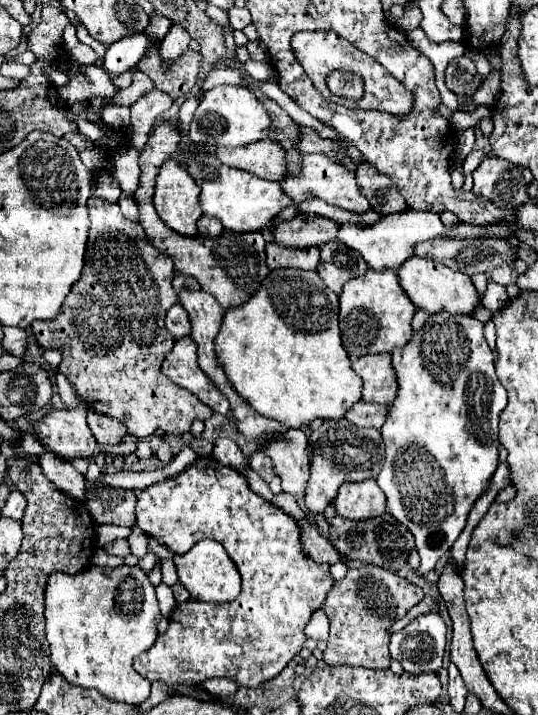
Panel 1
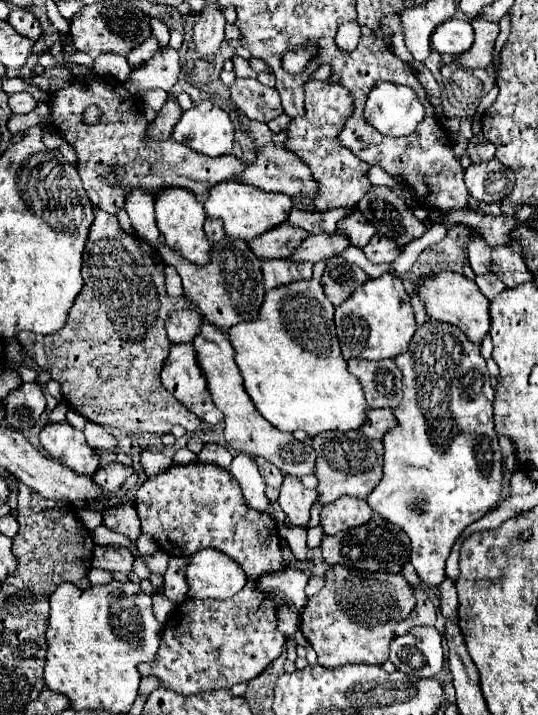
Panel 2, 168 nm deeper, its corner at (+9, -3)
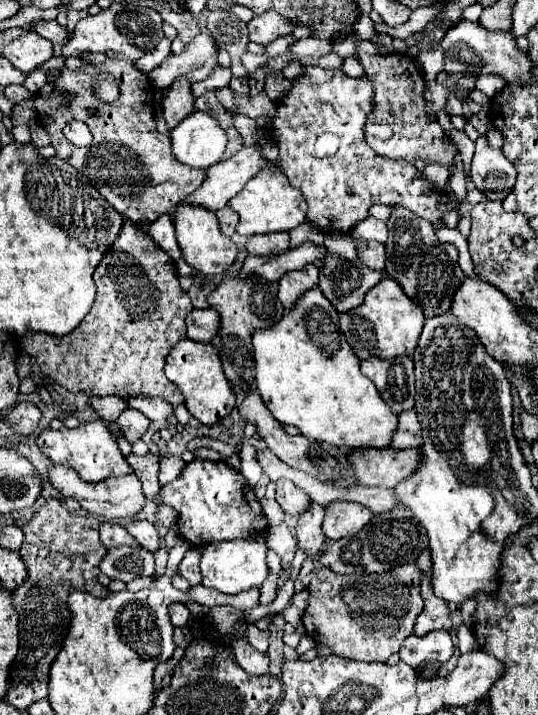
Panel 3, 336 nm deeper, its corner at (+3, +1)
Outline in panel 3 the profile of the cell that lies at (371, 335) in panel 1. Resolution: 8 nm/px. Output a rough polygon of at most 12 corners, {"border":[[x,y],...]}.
{"border":[[382,278],[340,328],[360,360],[410,356],[422,308]]}

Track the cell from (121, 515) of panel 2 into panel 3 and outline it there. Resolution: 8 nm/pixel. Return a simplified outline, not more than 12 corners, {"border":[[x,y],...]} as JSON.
{"border":[[138,520],[126,528],[148,552],[160,548],[154,524]]}

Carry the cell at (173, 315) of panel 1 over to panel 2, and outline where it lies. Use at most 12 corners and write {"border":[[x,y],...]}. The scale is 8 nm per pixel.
{"border":[[176,310],[166,320],[170,342],[192,342],[202,316]]}

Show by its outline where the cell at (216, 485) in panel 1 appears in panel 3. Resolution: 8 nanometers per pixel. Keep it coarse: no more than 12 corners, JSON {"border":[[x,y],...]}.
{"border":[[192,460],[156,504],[180,514],[192,546],[258,536],[262,508],[244,476]]}

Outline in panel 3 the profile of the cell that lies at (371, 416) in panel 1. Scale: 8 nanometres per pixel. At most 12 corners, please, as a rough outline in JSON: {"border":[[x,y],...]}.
{"border":[[414,410],[398,414],[392,448],[422,448]]}

